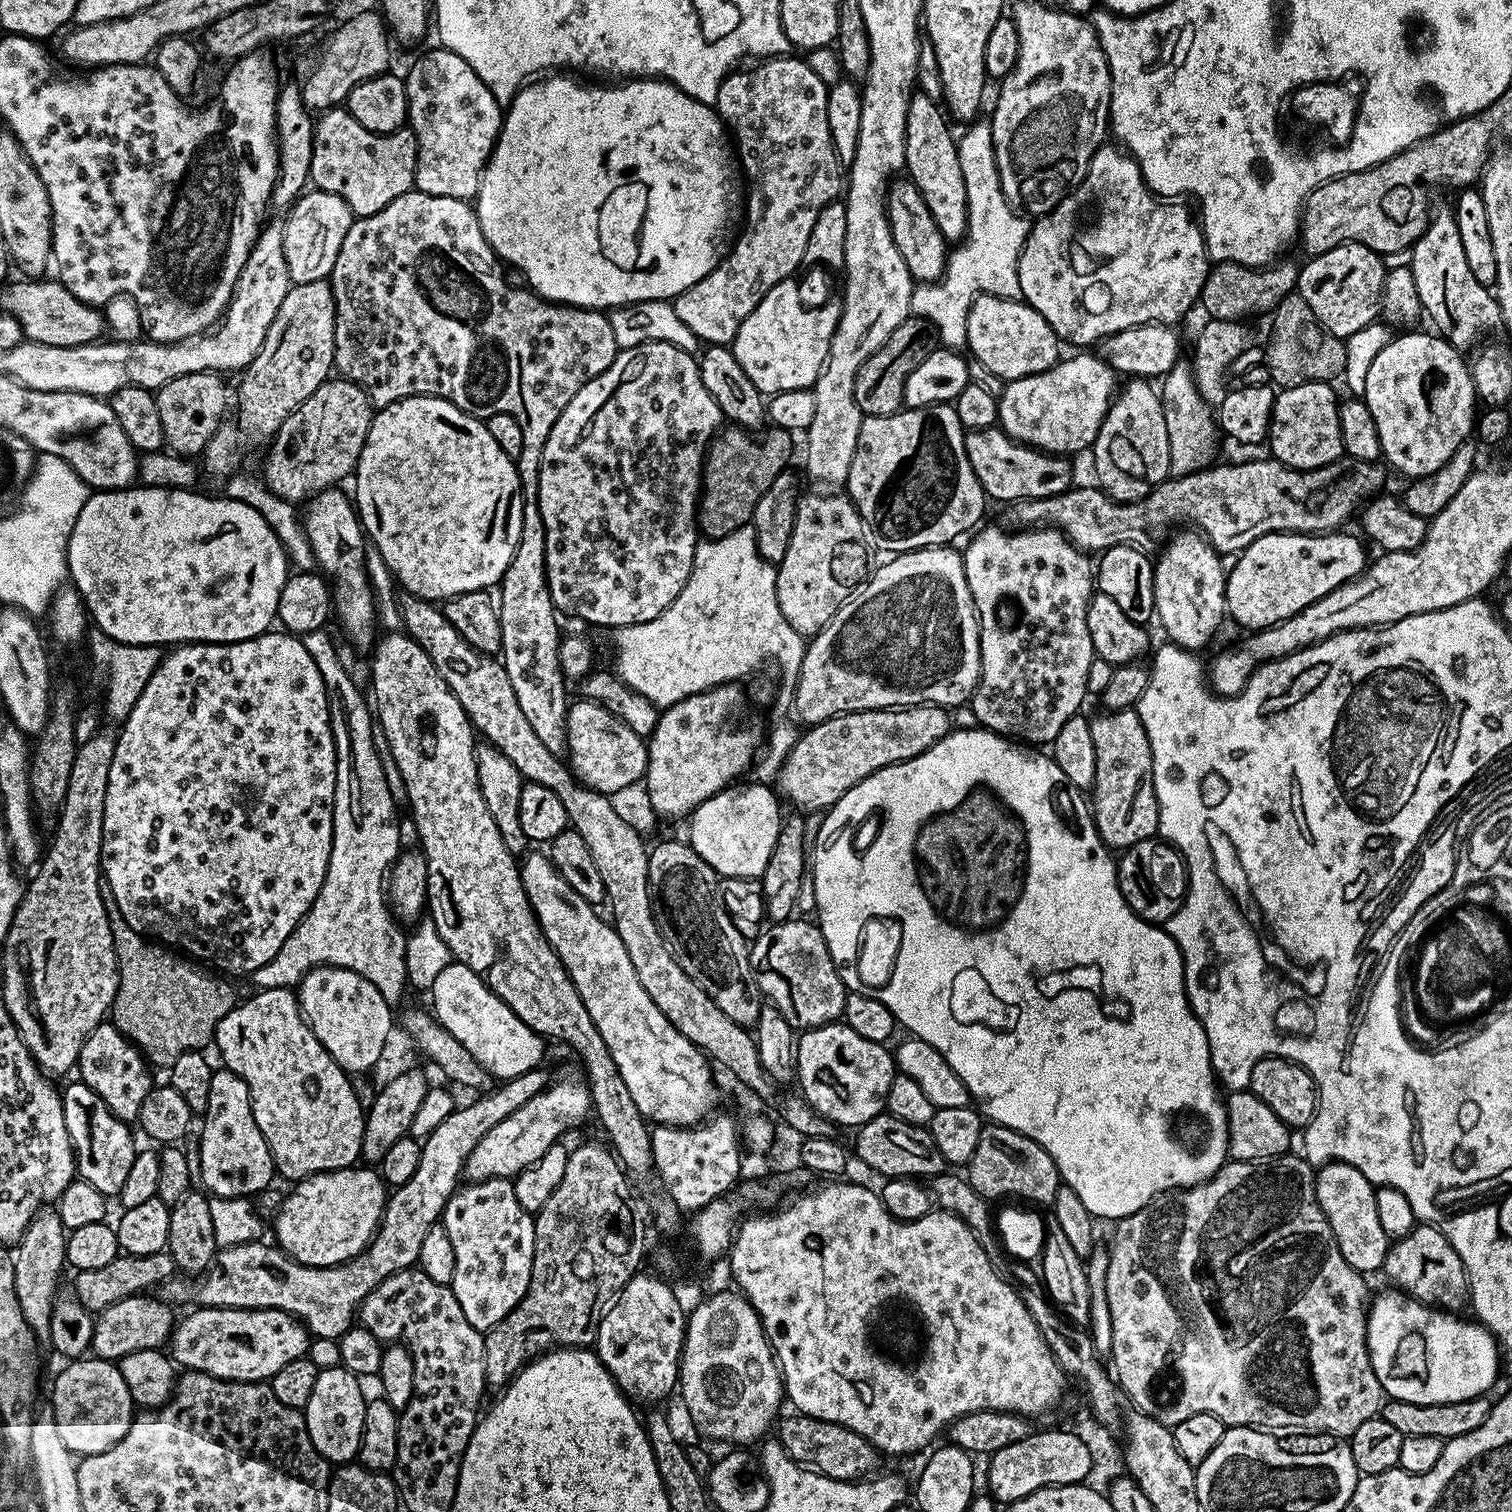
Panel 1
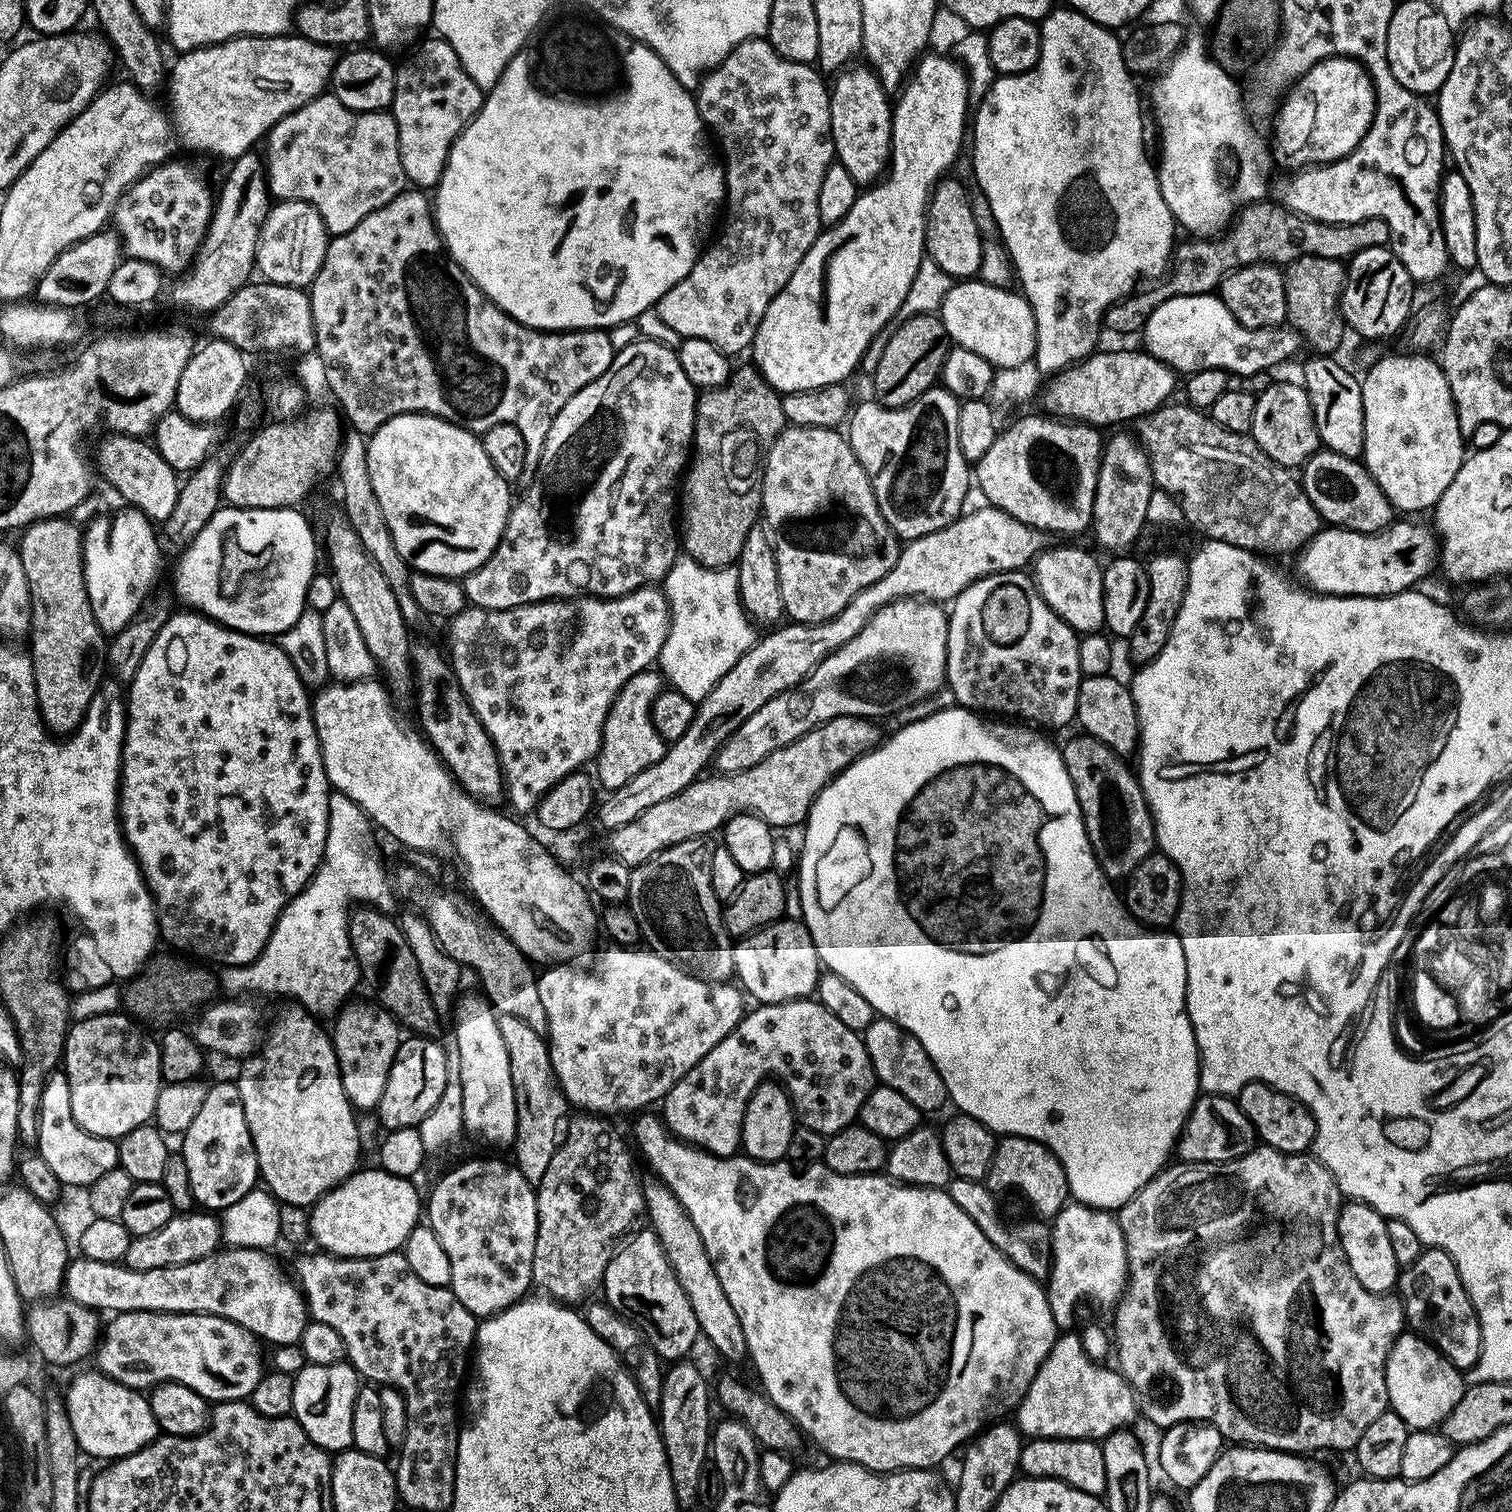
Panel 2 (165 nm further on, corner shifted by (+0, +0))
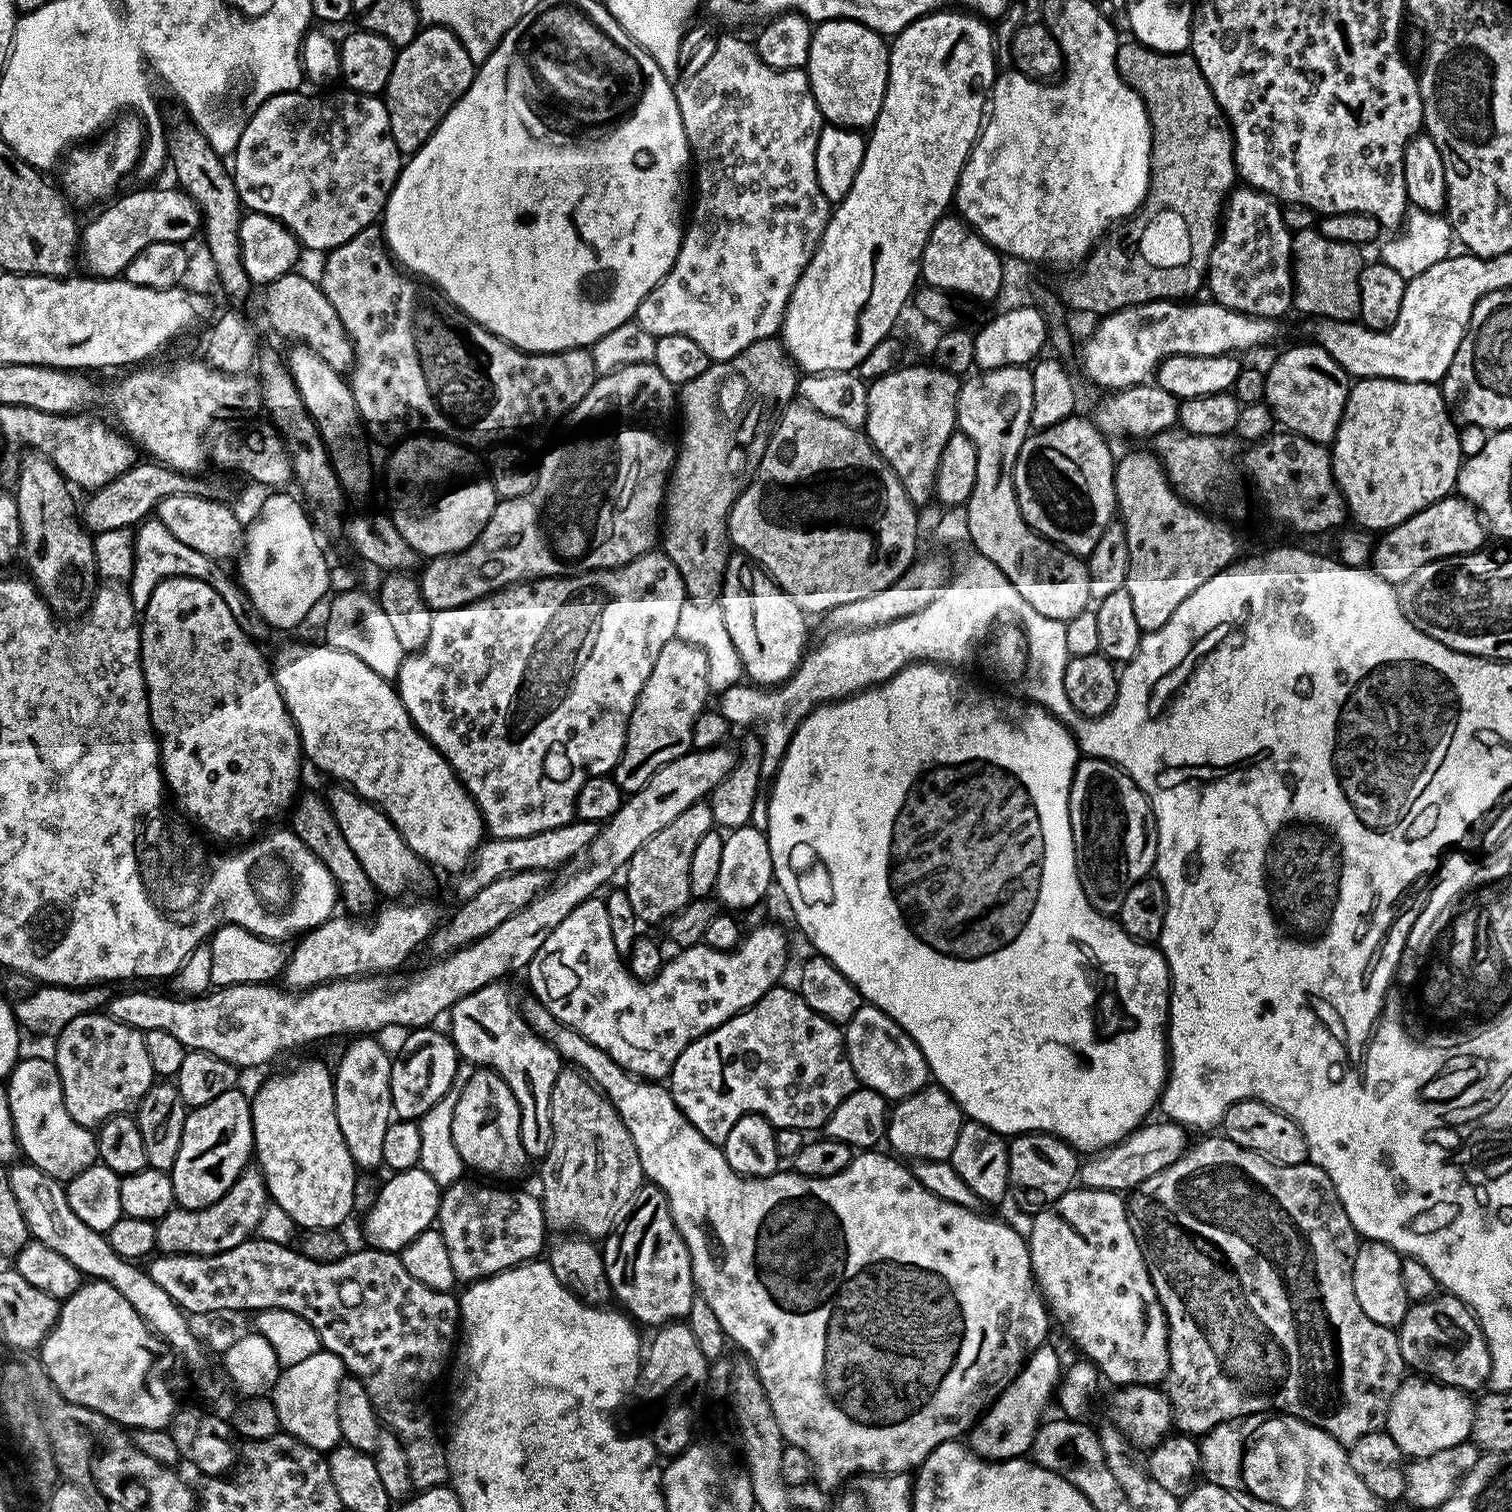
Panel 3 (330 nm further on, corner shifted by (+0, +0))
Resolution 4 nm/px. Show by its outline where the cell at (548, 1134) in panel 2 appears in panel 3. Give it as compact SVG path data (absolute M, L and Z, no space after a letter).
M500 982L487 984L482 986L482 990L474 990L474 994L470 994L456 1003L450 1009L450 1017L452 1016L450 1039L461 1061L469 1060L472 1066L491 1068L493 1072L498 1073L504 1079L506 1086L510 1086L520 1111L520 1137L524 1153L530 1158L543 1158L550 1150L552 1141L550 1098L554 1090L554 1082L562 1067L562 1061L560 1055L524 1021L523 1015L518 1011L514 1000L512 1004L504 986Z

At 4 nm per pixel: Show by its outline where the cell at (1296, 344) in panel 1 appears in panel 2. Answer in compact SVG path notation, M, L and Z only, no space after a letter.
M1303 256L1297 260L1291 260L1283 269L1284 285L1286 286L1286 302L1288 303L1287 323L1300 333L1303 343L1308 344L1316 354L1332 354L1335 348L1344 340L1346 325L1344 317L1340 314L1340 294L1344 289L1346 268L1339 260L1330 258L1318 258L1317 256Z

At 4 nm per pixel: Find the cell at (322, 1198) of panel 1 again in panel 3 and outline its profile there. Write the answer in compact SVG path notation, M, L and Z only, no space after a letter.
M419 1166L407 1168L405 1172L398 1172L389 1175L389 1180L385 1179L380 1185L380 1193L374 1206L363 1217L364 1220L364 1236L369 1245L383 1252L399 1253L414 1238L418 1238L418 1234L422 1234L427 1228L433 1227L434 1221L437 1219L440 1210L440 1193L442 1189L436 1185L434 1178L430 1178L430 1174L426 1174L426 1170L422 1170Z

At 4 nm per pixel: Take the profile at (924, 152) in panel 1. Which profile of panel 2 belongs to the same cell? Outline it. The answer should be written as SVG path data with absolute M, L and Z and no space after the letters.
M945 178L937 184L928 200L928 217L924 227L924 247L927 259L934 261L948 276L972 278L979 273L984 257L985 241L980 240L980 228L976 225L976 212L968 192L953 178Z

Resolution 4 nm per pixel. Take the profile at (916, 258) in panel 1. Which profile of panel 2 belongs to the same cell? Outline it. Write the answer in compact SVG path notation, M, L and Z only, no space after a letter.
M856 62L835 73L830 84L830 130L832 131L832 150L835 159L850 173L850 178L858 186L871 186L885 175L892 154L892 109L889 93L876 73L867 63Z

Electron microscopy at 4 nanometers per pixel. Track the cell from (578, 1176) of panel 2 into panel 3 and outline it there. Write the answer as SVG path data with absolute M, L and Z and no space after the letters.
M571 1066L561 1067L558 1078L554 1082L554 1090L550 1098L550 1110L552 1111L552 1141L550 1142L550 1150L542 1158L544 1169L540 1172L540 1184L544 1187L544 1192L542 1191L544 1223L551 1231L553 1228L556 1234L579 1234L585 1238L607 1237L608 1233L620 1223L624 1211L628 1209L629 1202L636 1197L637 1190L646 1180L642 1170L642 1162L638 1158L638 1150L634 1150L634 1138L630 1134L630 1130L626 1130L622 1118L618 1118L618 1110L614 1110L614 1106L600 1093L596 1085L589 1082L588 1077L579 1072L577 1068Z

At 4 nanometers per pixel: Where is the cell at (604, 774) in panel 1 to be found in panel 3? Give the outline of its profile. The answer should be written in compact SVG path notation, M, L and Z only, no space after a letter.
M679 638L662 646L658 662L654 662L654 670L650 670L650 678L646 678L646 686L642 686L642 694L638 694L638 702L630 714L624 749L614 769L621 793L638 791L662 766L693 751L694 722L709 707L709 674L706 654L698 646Z

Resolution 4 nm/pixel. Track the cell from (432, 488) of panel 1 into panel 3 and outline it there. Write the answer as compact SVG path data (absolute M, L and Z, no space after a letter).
M408 438L397 443L395 448L396 453L388 464L388 480L396 484L396 489L392 492L396 499L396 509L391 509L390 515L402 538L406 538L406 542L410 542L410 546L414 546L414 550L424 558L451 556L453 552L460 552L474 543L496 508L498 497L491 479L487 475L479 476L476 473L476 460L468 453L471 451L444 438Z

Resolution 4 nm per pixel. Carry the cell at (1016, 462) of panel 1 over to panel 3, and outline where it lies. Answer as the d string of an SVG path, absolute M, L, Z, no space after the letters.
M1073 414L1049 428L1033 431L1022 442L1012 481L1018 506L1029 528L1075 556L1086 558L1117 515L1114 455L1091 419Z

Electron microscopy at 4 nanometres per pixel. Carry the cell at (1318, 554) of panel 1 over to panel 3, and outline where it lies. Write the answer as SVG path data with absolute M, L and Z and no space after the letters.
M1449 494L1429 508L1406 518L1406 522L1387 529L1375 541L1370 567L1386 582L1399 586L1430 562L1483 549L1486 544L1484 532L1486 524L1476 505L1459 494Z

